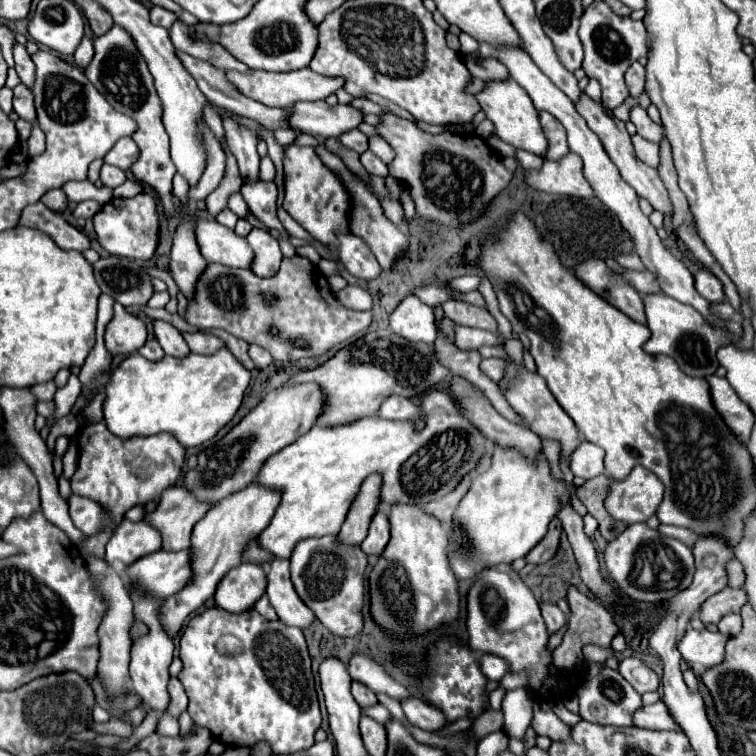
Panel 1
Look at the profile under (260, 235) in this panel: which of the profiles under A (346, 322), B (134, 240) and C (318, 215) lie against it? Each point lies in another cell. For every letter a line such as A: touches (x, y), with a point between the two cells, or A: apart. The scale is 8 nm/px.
A: touches (269, 276)
B: apart
C: apart

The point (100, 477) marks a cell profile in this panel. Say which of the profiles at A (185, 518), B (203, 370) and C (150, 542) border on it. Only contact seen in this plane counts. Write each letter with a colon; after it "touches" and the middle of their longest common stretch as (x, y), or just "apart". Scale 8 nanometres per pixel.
A: touches (164, 491)
B: touches (143, 435)
C: touches (110, 538)

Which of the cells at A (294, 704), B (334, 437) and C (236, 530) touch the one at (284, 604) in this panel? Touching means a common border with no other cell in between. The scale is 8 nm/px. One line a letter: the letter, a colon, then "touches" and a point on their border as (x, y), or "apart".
A: touches (289, 624)
B: touches (280, 557)
C: apart

